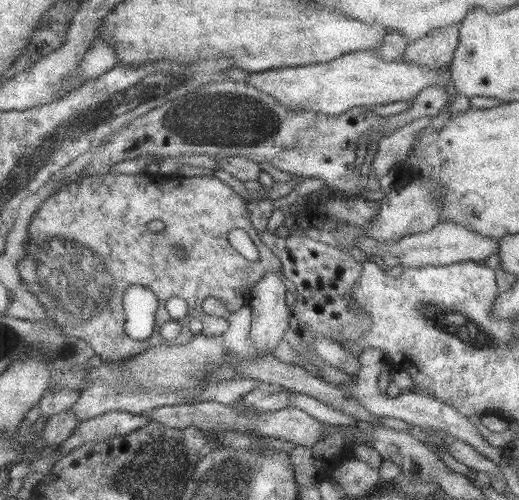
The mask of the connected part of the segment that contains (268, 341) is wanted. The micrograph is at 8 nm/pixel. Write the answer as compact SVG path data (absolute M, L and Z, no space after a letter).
M269 271L263 275L262 281L253 288L252 301L250 302L254 316L251 340L260 350L266 350L266 352L274 352L274 349L284 340L286 329L291 328L292 311L286 303L288 289L286 289L282 278L286 278L283 271Z

